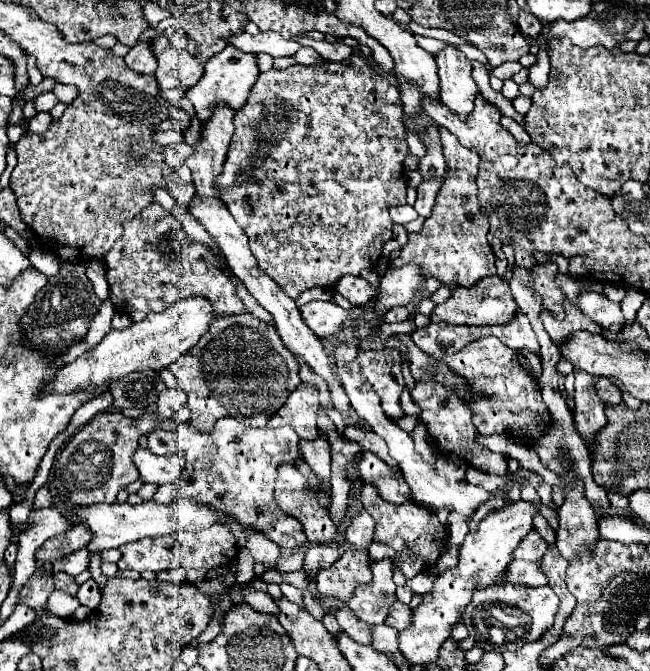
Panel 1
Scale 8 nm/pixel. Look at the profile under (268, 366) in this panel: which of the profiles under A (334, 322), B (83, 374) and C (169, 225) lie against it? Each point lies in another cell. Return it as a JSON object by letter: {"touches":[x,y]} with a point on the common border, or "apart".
{"A":"apart","B":{"touches":[194,344]},"C":{"touches":[231,314]}}

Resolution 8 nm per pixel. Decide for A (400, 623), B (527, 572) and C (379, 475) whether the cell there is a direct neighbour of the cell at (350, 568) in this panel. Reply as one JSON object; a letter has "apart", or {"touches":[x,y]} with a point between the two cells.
{"A":"apart","B":"apart","C":"apart"}

